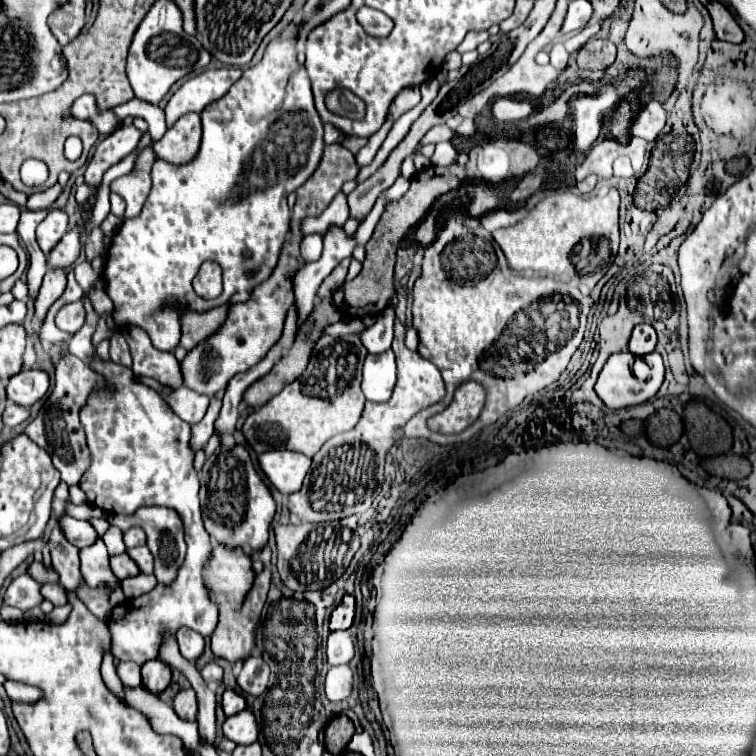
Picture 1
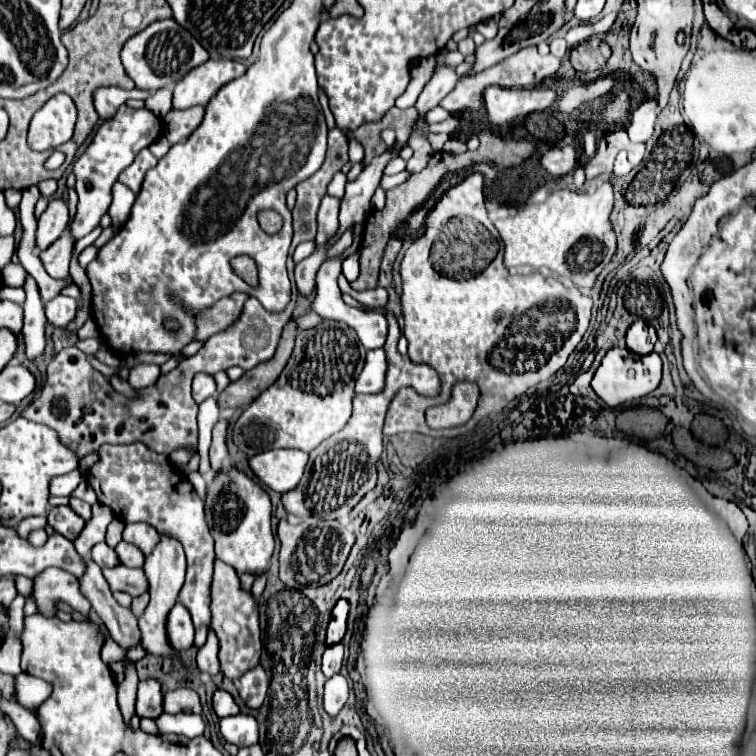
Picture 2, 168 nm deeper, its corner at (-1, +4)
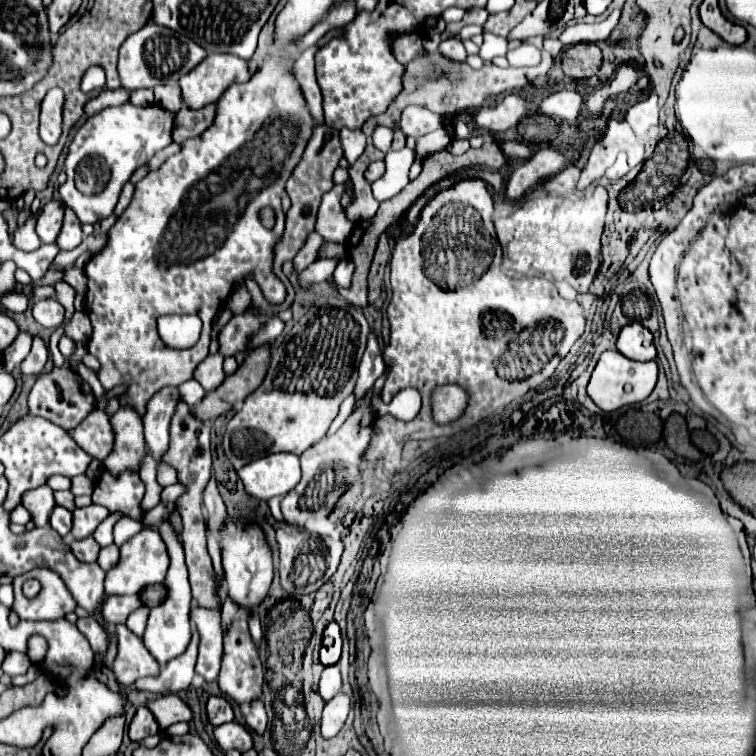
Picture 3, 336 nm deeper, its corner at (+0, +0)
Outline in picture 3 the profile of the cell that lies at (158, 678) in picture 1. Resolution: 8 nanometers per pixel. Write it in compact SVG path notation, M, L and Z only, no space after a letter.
M140 706L130 722L130 738L134 742L140 742L142 738L150 736L150 734L158 734L160 726L156 722L156 718L150 714L148 706Z

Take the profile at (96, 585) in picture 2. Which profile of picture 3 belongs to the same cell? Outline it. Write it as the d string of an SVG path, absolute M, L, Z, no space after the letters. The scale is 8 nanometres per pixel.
M114 624L114 634L118 642L118 656L112 670L122 684L130 684L142 676L156 676L160 672L160 666L144 646L144 640L126 624Z

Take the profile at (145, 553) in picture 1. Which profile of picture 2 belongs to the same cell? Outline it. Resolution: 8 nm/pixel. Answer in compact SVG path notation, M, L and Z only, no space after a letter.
M119 542L117 548L117 558L123 566L129 566L129 568L143 568L143 562L145 562L145 556L141 554L141 550L137 550L133 544L129 542Z

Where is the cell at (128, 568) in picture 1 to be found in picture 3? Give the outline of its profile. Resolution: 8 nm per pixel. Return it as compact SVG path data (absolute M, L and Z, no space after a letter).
M84 538L84 542L74 540L70 544L70 548L76 554L76 558L82 560L82 562L96 562L96 558L100 554L100 546L98 546L98 542L94 538Z

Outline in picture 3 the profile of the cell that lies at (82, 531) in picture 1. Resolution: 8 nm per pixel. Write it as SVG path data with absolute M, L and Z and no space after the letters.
M56 506L52 510L52 516L50 516L50 526L64 538L68 536L70 528L72 528L72 512L64 510L62 506Z

